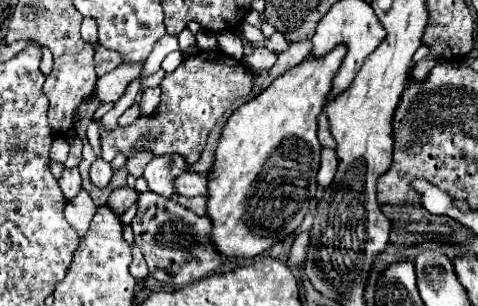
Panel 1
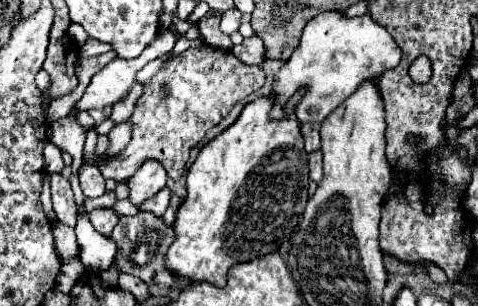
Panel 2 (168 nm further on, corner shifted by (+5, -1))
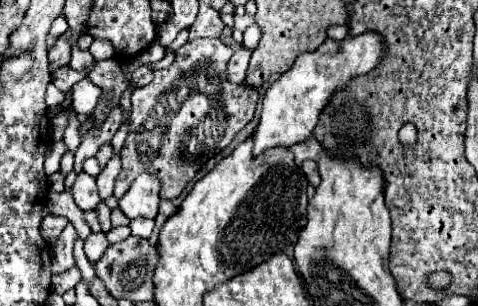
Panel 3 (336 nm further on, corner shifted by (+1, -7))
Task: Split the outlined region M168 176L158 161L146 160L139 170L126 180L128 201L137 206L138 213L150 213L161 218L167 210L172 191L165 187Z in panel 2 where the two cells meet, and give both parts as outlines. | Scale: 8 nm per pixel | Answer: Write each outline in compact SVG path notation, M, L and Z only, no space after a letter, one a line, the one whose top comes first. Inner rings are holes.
M146 160L139 170L126 180L128 187L128 201L139 206L145 200L157 195L165 187L168 176L158 161Z
M164 187L157 195L139 204L137 206L138 213L150 213L157 218L161 218L161 215L167 210L171 195L172 191L168 187Z

